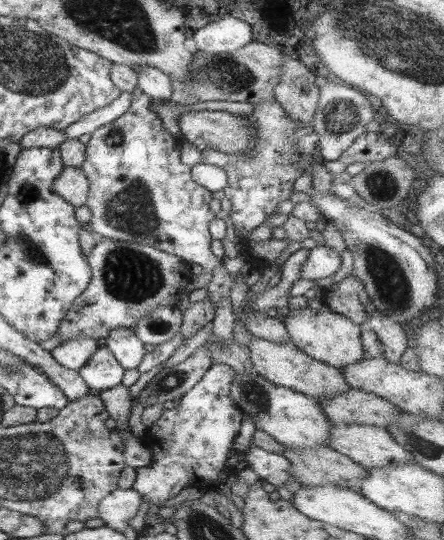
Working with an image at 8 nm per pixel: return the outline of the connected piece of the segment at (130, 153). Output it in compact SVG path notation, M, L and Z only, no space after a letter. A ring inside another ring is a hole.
M136 87L132 91L130 109L116 120L97 128L85 144L86 159L80 168L90 182L90 193L84 203L92 213L88 223L97 238L133 240L138 244L152 245L186 263L196 262L213 274L215 267L222 265L223 258L216 256L211 249L213 238L209 224L216 218L216 213L208 206L213 199L212 192L192 178L191 168L181 160L181 140L164 129L163 119L149 108L150 104L150 96Z

